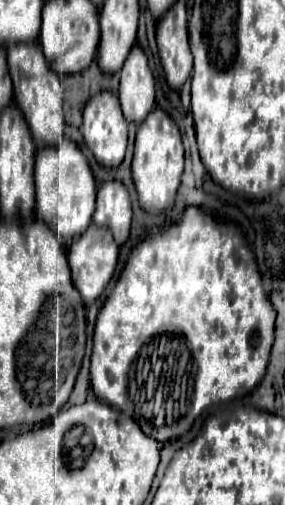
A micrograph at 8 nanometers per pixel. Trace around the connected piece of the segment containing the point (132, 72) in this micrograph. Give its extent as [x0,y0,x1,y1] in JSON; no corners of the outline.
[118,45,154,123]

